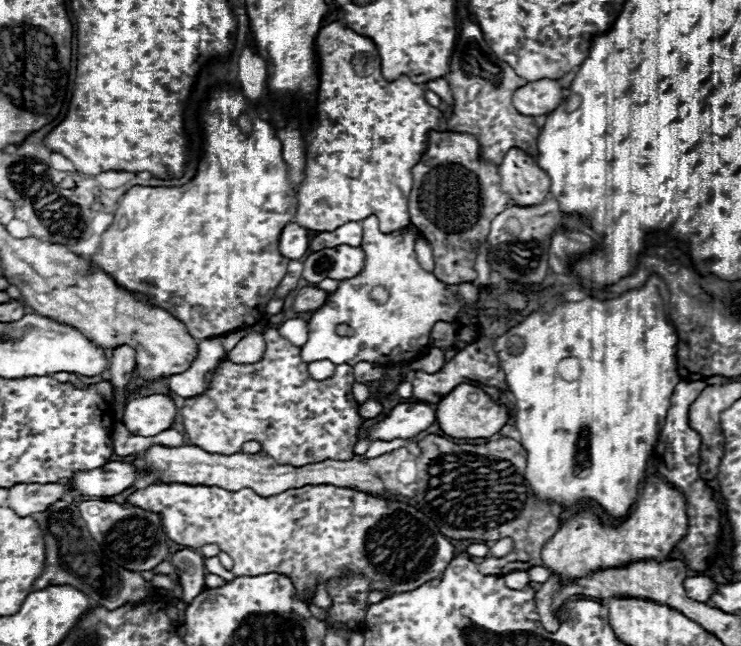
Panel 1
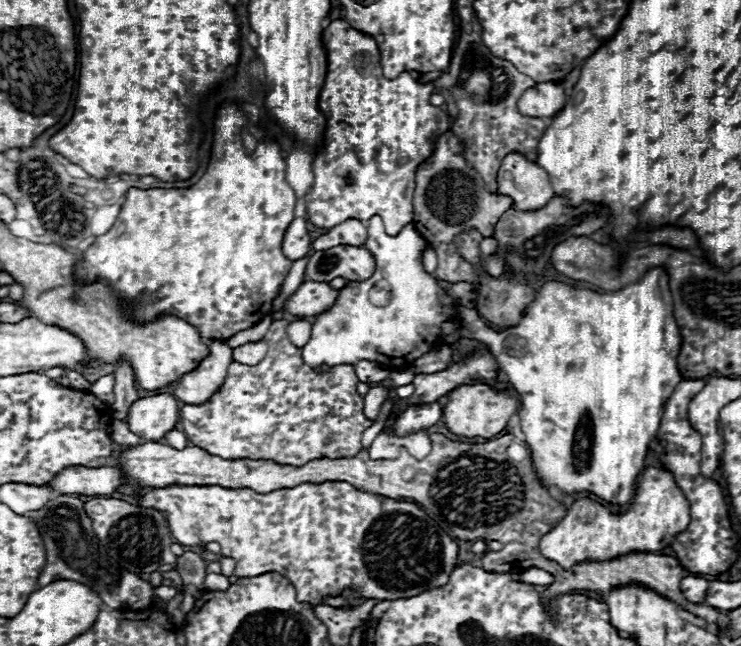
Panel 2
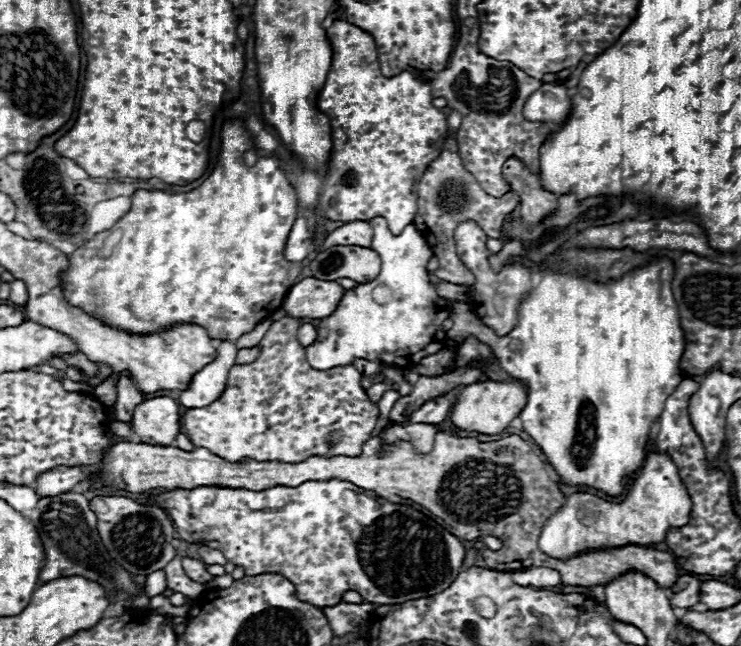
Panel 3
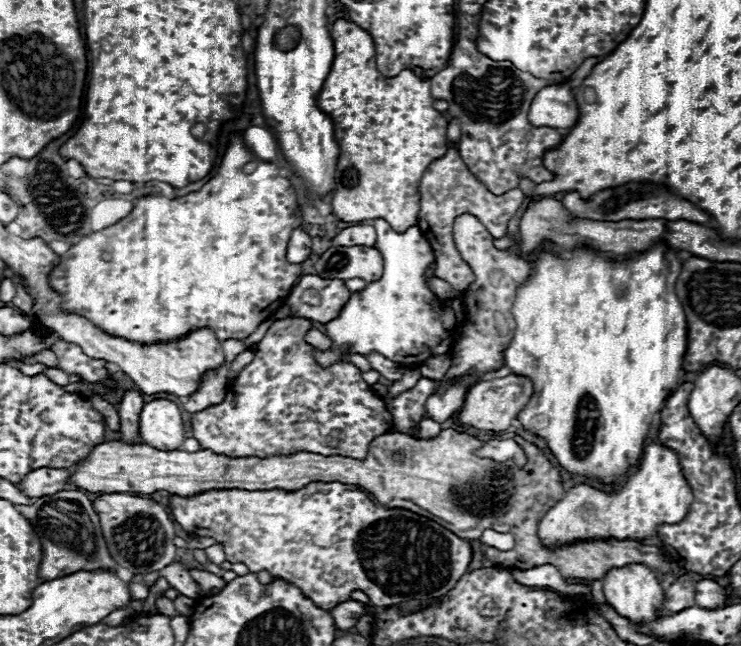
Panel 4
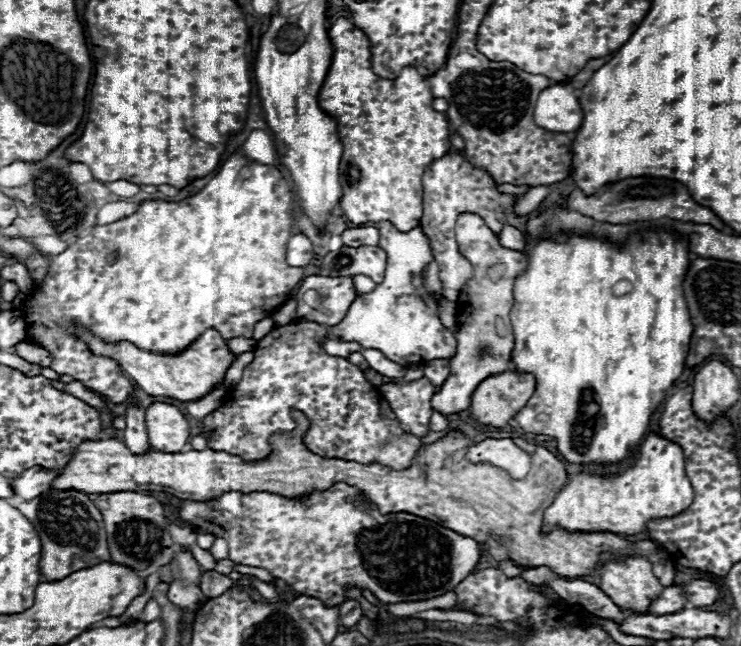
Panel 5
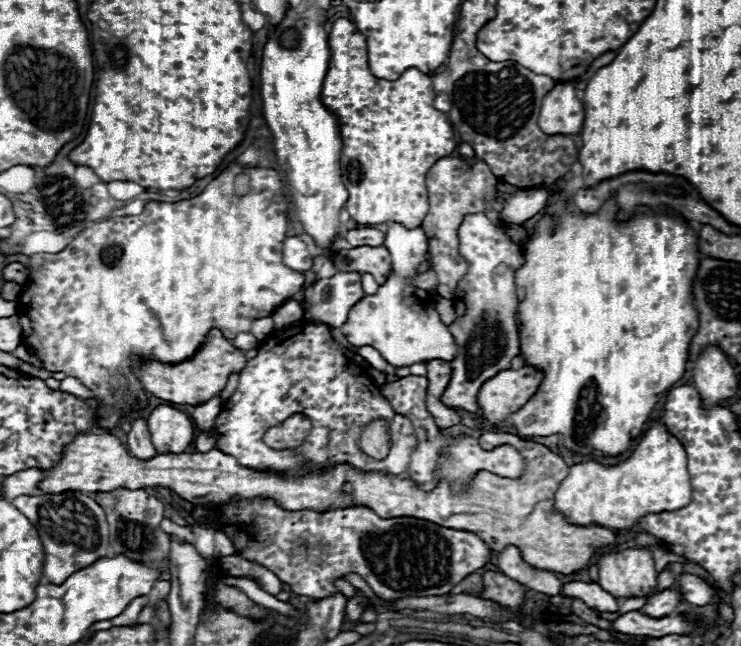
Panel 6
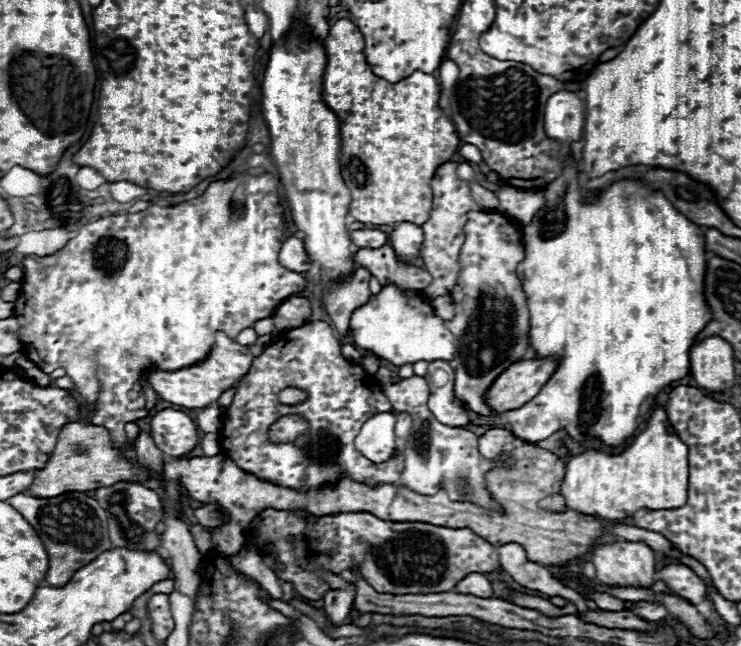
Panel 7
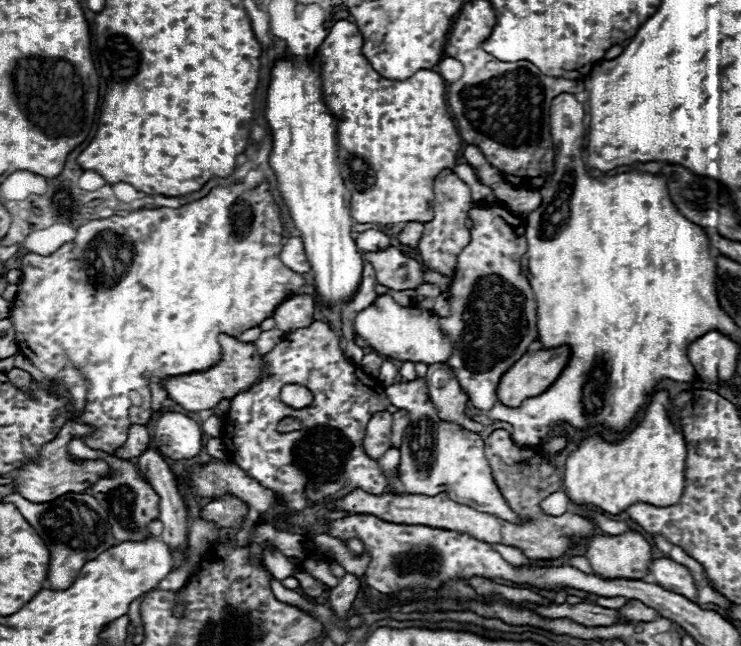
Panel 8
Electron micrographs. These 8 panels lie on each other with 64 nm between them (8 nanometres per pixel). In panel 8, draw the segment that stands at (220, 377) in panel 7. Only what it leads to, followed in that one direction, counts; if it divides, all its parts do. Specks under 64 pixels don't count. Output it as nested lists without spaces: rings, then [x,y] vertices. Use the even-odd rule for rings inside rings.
[[[220,334],[218,342],[220,342],[220,348],[222,348],[222,358],[220,358],[218,364],[214,364],[212,368],[208,368],[204,372],[190,372],[190,374],[182,374],[182,376],[162,380],[162,386],[168,392],[168,398],[174,400],[176,404],[184,406],[190,412],[210,410],[222,398],[234,398],[238,392],[246,390],[258,378],[262,356],[256,354],[252,344],[238,342],[236,338],[232,338],[228,334]]]

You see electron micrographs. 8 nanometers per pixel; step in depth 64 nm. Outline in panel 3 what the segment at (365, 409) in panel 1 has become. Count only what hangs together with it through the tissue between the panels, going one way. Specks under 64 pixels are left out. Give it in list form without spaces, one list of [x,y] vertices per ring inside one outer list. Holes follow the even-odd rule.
[[[380,382],[380,384],[372,385],[366,393],[372,402],[378,402],[388,390],[394,390],[394,388],[398,388],[398,386],[396,384],[384,384],[384,382]]]

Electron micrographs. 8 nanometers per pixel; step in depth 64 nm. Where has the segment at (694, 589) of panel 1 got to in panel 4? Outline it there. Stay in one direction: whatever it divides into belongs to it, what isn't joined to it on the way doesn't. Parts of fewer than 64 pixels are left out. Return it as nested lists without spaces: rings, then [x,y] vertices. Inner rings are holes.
[[[684,574],[666,590],[666,608],[670,612],[680,612],[684,608],[692,608],[694,602],[694,586],[696,582]]]

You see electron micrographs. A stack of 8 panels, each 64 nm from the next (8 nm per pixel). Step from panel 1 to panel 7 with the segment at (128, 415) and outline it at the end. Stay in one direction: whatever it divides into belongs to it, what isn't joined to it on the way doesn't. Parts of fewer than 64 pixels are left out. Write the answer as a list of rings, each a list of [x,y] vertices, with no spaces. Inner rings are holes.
[[[164,408],[152,416],[150,436],[164,456],[186,456],[200,440],[196,422],[172,408]]]

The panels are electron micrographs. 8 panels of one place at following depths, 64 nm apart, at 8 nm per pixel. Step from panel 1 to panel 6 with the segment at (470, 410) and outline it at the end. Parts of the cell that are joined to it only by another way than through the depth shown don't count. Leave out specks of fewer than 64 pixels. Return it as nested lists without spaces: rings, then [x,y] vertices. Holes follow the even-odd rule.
[[[524,366],[520,370],[504,370],[504,372],[498,372],[492,380],[486,380],[478,392],[478,408],[482,412],[482,416],[488,420],[488,422],[502,422],[506,420],[512,412],[520,410],[538,390],[542,382],[542,374],[530,366]]]

